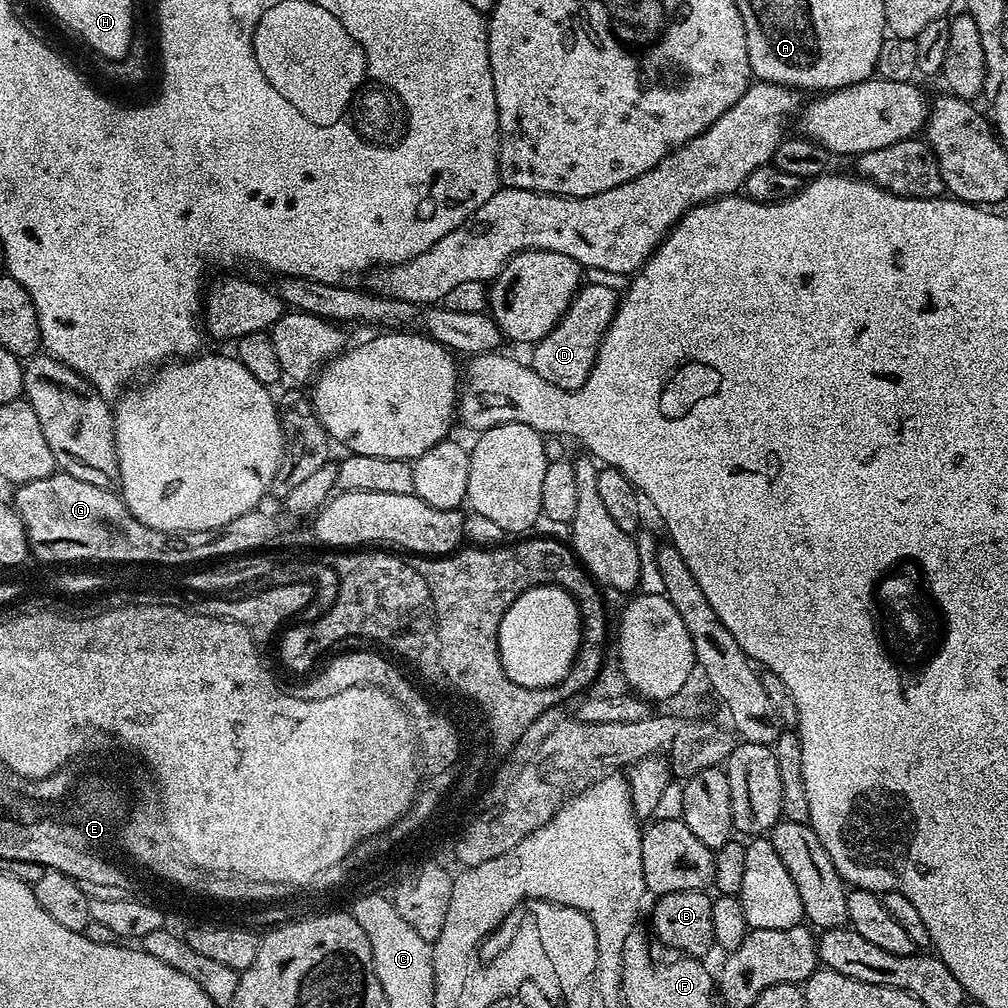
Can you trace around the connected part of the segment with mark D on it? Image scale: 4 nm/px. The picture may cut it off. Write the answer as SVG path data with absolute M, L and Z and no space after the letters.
M585 283L562 314L556 328L531 349L530 367L538 374L538 378L546 378L546 382L556 384L567 392L583 386L590 378L602 338L621 302L618 293L609 287Z

